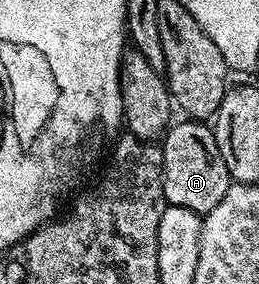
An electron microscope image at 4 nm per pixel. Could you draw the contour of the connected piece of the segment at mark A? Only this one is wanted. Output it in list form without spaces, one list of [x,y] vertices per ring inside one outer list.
[[[202,121],[175,122],[161,140],[162,148],[162,195],[171,207],[192,209],[200,216],[207,215],[220,205],[224,193],[231,185],[228,165],[220,157],[213,130]]]

